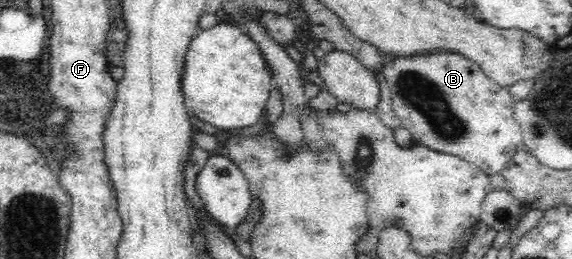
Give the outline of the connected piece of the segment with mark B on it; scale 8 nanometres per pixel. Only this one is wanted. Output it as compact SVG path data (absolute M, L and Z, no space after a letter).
M435 51L433 54L413 58L395 58L387 62L382 71L391 89L392 110L401 126L413 135L416 144L440 154L457 156L493 176L502 172L502 168L517 153L517 147L523 143L521 129L514 119L516 102L507 89L490 80L475 62L454 54L453 51Z

